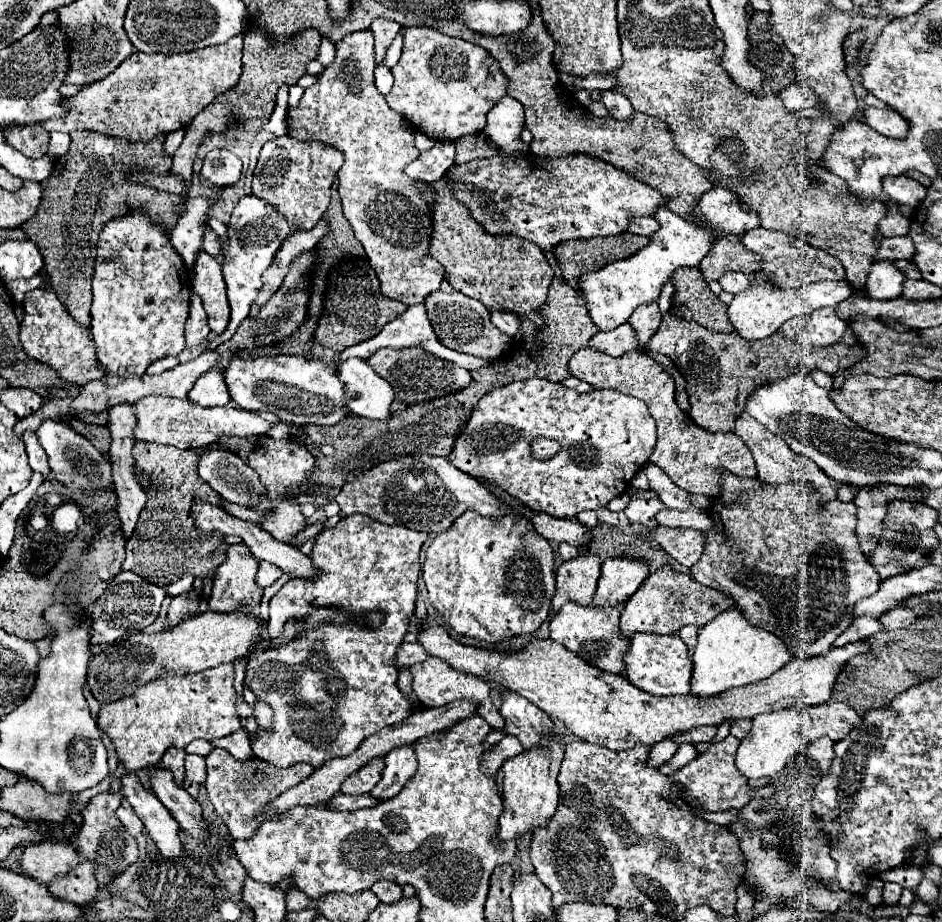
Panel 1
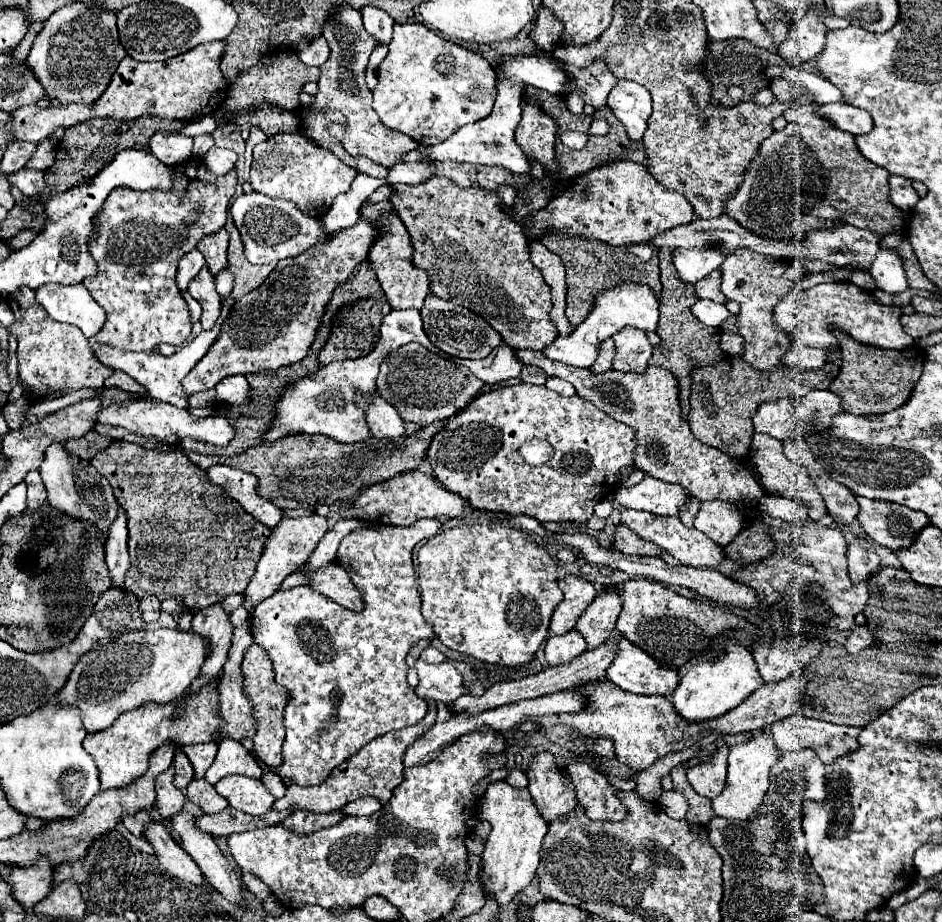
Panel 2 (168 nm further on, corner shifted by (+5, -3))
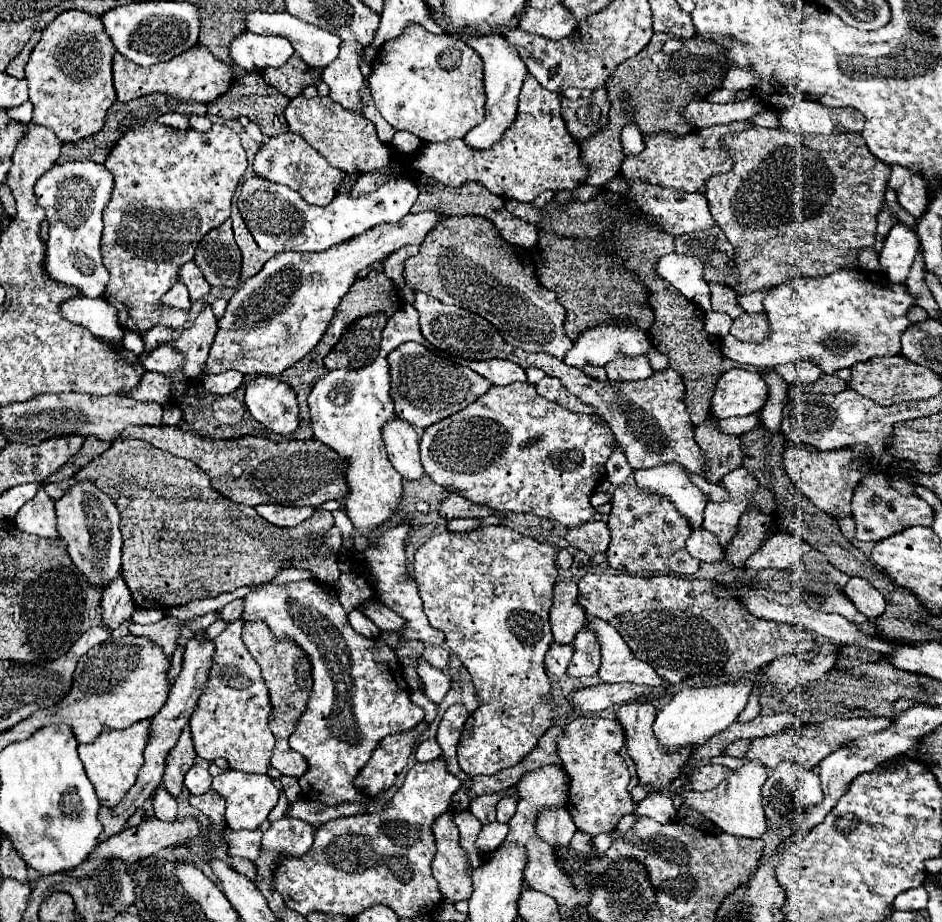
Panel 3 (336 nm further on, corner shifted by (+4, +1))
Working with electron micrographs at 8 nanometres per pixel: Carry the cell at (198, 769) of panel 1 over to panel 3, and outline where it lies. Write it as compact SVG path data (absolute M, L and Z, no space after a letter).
M186 726L182 730L182 736L176 744L176 748L170 752L170 756L166 758L166 772L164 772L164 780L162 784L168 788L168 792L172 792L174 796L180 794L182 790L182 782L184 782L184 774L190 770L190 766L194 764L194 748L192 748L192 740L190 740L190 728Z

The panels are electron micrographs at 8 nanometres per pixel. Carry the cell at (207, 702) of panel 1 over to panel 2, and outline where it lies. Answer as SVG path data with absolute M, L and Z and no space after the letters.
M217 680L209 684L207 688L201 688L197 696L185 698L185 712L175 720L173 712L181 708L179 700L173 700L169 704L143 704L141 708L135 708L131 712L125 712L117 718L117 722L97 734L87 734L83 740L85 752L89 752L97 764L99 770L99 782L101 790L109 788L125 788L133 784L139 776L143 776L149 768L149 758L153 750L157 750L163 742L173 740L183 744L199 744L209 742L211 736L217 732L217 728L223 724L223 720L217 716Z

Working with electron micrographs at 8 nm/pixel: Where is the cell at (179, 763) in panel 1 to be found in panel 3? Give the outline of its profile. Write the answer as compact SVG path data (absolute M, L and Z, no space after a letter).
M160 786L156 792L154 792L154 816L160 818L160 820L174 820L176 814L178 814L178 802L176 798L164 788Z

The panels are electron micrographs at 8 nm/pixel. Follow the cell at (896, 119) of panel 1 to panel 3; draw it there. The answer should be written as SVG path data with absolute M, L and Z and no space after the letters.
M798 100L792 108L782 110L778 114L780 126L792 132L802 134L840 134L840 132L862 132L866 124L866 116L854 108L828 108L814 100Z

